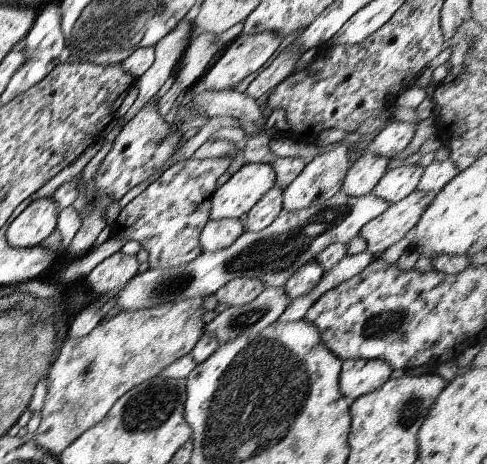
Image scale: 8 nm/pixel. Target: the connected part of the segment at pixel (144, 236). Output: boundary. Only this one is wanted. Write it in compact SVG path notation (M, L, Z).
M192 156L174 164L122 208L117 221L111 224L111 237L140 242L149 252L151 269L173 269L189 264L203 252L200 234L210 218L210 198L218 189L217 180L229 165L230 158L224 156L208 159Z

